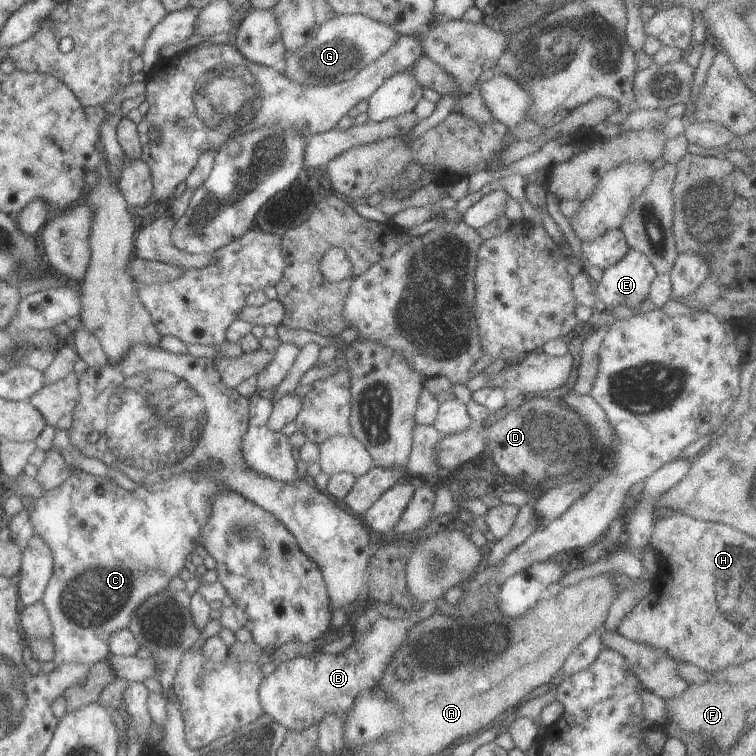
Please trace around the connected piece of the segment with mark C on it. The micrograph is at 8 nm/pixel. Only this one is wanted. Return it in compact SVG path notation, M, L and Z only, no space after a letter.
M72 472L69 478L65 478L63 482L60 482L55 488L47 488L47 492L41 496L41 498L33 499L31 508L27 511L29 514L29 522L31 522L31 528L33 528L32 536L39 536L41 540L45 540L43 544L49 548L51 556L53 556L53 572L51 572L51 578L47 581L47 586L43 591L43 596L40 598L43 608L47 610L47 614L51 623L52 637L51 641L54 646L53 661L58 664L88 664L99 662L109 654L109 648L107 648L107 640L111 634L127 629L127 624L131 614L137 610L137 606L149 598L151 594L163 590L169 584L171 578L175 578L179 574L179 570L183 568L185 560L189 558L189 554L201 546L201 526L205 524L205 520L211 516L211 500L225 492L230 490L228 486L225 486L221 480L217 478L207 478L203 476L203 472L183 472L179 476L169 476L167 480L158 480L153 484L141 484L138 483L135 490L125 490L116 485L113 481L108 480L105 477L97 475L90 475L89 473Z

